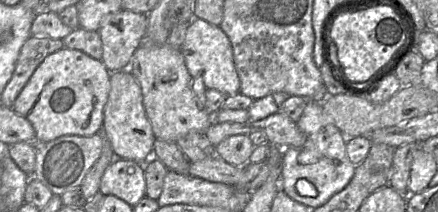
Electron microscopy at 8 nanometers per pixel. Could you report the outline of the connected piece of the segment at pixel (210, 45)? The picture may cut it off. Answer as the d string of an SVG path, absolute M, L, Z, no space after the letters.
M200 18L192 19L181 51L190 75L201 78L206 88L217 89L228 96L240 93L240 79L234 63L232 44L220 26Z

